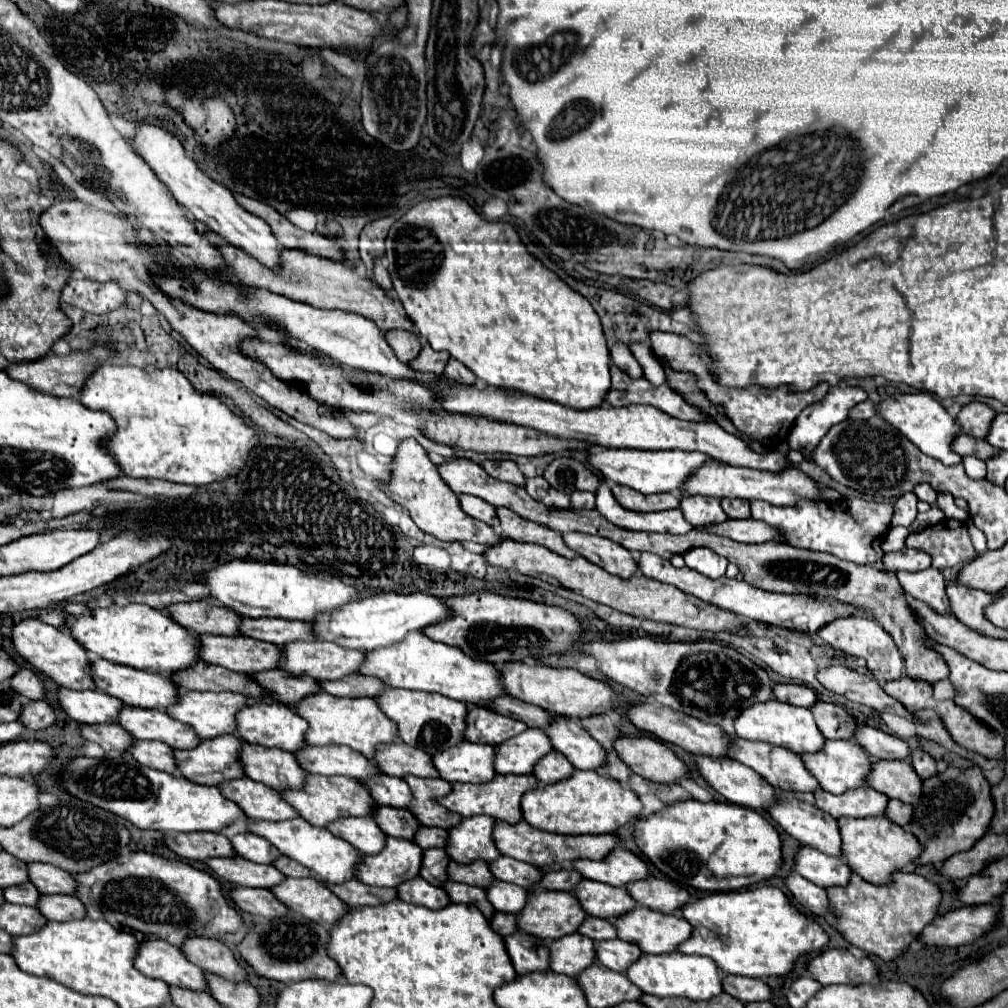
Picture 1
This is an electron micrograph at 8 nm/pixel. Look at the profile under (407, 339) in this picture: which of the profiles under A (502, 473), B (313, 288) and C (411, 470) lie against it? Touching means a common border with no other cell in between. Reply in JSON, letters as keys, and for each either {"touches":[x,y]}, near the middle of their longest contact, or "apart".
{"A":"apart","B":{"touches":[401,329]},"C":"apart"}

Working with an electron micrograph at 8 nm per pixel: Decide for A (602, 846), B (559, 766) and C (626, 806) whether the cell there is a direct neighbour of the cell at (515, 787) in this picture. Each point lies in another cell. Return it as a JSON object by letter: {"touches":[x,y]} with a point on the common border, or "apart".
{"A":{"touches":[509,822]},"B":{"touches":[536,778]},"C":{"touches":[522,797]}}

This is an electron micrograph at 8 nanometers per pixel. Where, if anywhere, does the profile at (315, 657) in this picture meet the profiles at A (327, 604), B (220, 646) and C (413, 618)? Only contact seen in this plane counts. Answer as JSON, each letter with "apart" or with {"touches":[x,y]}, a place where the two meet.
{"A":"apart","B":{"touches":[282,656]},"C":{"touches":[342,645]}}

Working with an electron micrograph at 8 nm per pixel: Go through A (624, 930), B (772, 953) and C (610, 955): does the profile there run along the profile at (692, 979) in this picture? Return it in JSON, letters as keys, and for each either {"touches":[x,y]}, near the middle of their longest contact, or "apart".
{"A":{"touches":[660,953]},"B":{"touches":[704,956]},"C":{"touches":[633,962]}}

